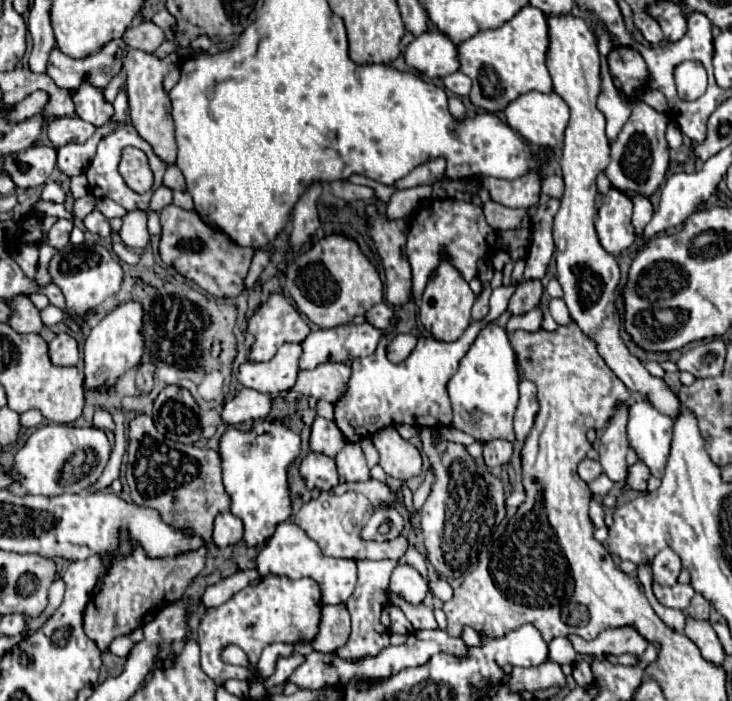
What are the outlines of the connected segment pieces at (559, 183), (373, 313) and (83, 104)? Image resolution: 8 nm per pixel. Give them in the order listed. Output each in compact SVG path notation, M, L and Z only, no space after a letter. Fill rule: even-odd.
M555 175L545 177L543 183L541 183L541 191L545 195L549 195L549 197L557 197L559 199L563 195L563 179L561 177L555 177Z
M379 303L379 305L373 305L365 313L365 317L367 317L367 323L371 323L373 327L385 331L391 325L391 321L393 321L393 309L387 303Z
M83 83L77 91L73 91L73 101L77 117L81 119L109 119L115 111L113 103L105 99L103 89L93 87L91 83Z

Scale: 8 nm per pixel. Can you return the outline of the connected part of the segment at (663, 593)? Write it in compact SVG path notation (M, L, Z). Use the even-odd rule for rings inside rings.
M653 581L653 593L659 599L661 605L671 607L671 609L681 609L685 611L695 595L695 589L687 583L687 585L673 585L673 587L663 587L657 581Z

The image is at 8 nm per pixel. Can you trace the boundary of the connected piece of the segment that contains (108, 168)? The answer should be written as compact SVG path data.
M123 123L117 131L109 133L107 137L103 137L103 139L99 141L99 145L97 145L97 155L95 155L95 159L91 161L89 169L85 171L85 173L87 173L87 179L89 179L89 191L91 191L95 197L99 197L99 199L103 199L103 197L113 199L115 203L123 205L127 211L145 209L145 207L149 205L149 199L151 199L153 191L147 191L147 193L143 193L143 195L137 195L137 193L129 191L129 187L123 183L123 177L117 173L117 165L119 165L119 159L121 159L121 151L123 151L123 147L127 147L127 145L141 149L141 151L149 157L149 165L151 165L151 171L153 171L153 175L155 175L153 191L155 191L157 187L161 187L161 181L163 181L163 175L165 175L165 169L167 169L165 163L163 163L161 159L157 159L157 155L151 151L149 143L145 143L145 141L137 135L137 131L135 131L135 127L133 127L131 123Z

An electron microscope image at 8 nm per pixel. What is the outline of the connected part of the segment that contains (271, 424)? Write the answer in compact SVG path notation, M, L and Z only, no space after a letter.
M265 421L253 431L227 431L221 437L223 483L231 497L231 513L245 525L245 541L257 545L267 541L275 527L289 519L291 501L287 489L287 467L299 455L301 439L297 433L281 427L277 421Z

